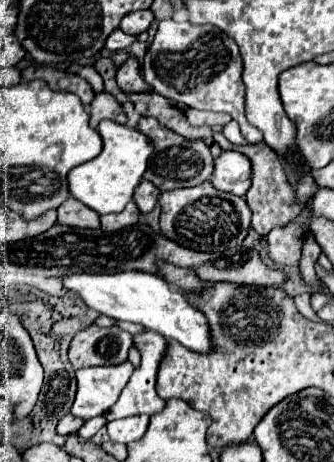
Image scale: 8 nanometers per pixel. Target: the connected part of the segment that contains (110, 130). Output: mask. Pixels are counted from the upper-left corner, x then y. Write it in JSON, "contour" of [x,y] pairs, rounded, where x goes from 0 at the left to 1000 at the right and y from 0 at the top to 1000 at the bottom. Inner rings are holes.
{"contour":[[[338,262],[296,266],[290,284],[308,301],[308,327],[284,344],[272,344],[249,357],[231,357],[225,366],[207,370],[207,379],[201,379],[207,418],[225,431],[237,431],[249,444],[290,457],[296,465],[356,461],[398,431],[398,413],[422,396],[422,383],[440,361],[440,344],[458,331],[458,314],[428,288],[416,288],[380,271],[338,266]]]}

